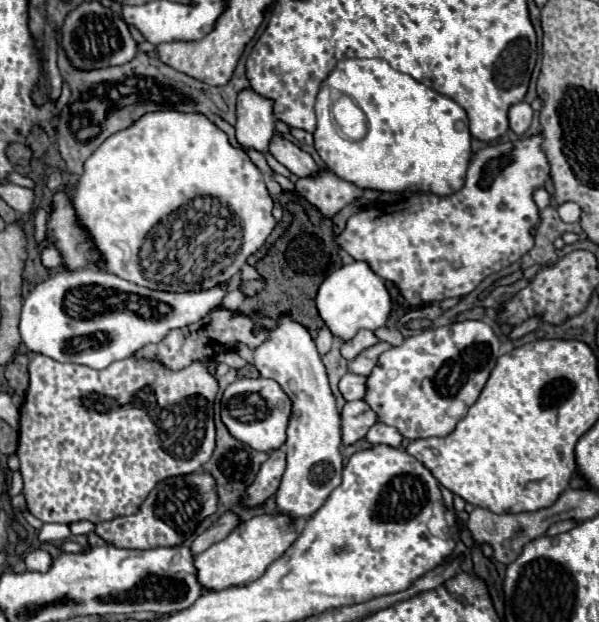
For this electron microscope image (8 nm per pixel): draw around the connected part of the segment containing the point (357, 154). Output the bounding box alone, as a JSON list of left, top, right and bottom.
[313,57,471,197]

